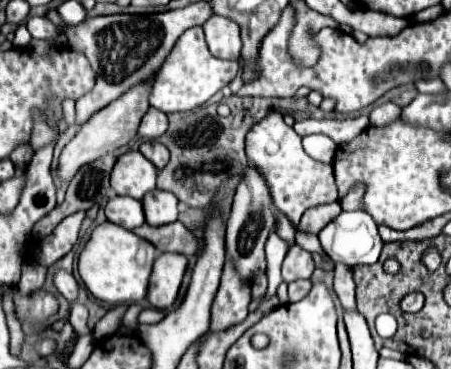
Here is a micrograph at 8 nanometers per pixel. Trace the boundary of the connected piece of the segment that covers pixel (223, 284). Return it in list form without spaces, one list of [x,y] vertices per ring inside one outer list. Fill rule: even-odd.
[[[226,261],[212,307],[210,331],[222,331],[226,327],[232,327],[234,323],[240,323],[248,315],[248,303],[250,287],[242,287],[242,283],[238,283],[238,275],[234,275],[232,263]]]

